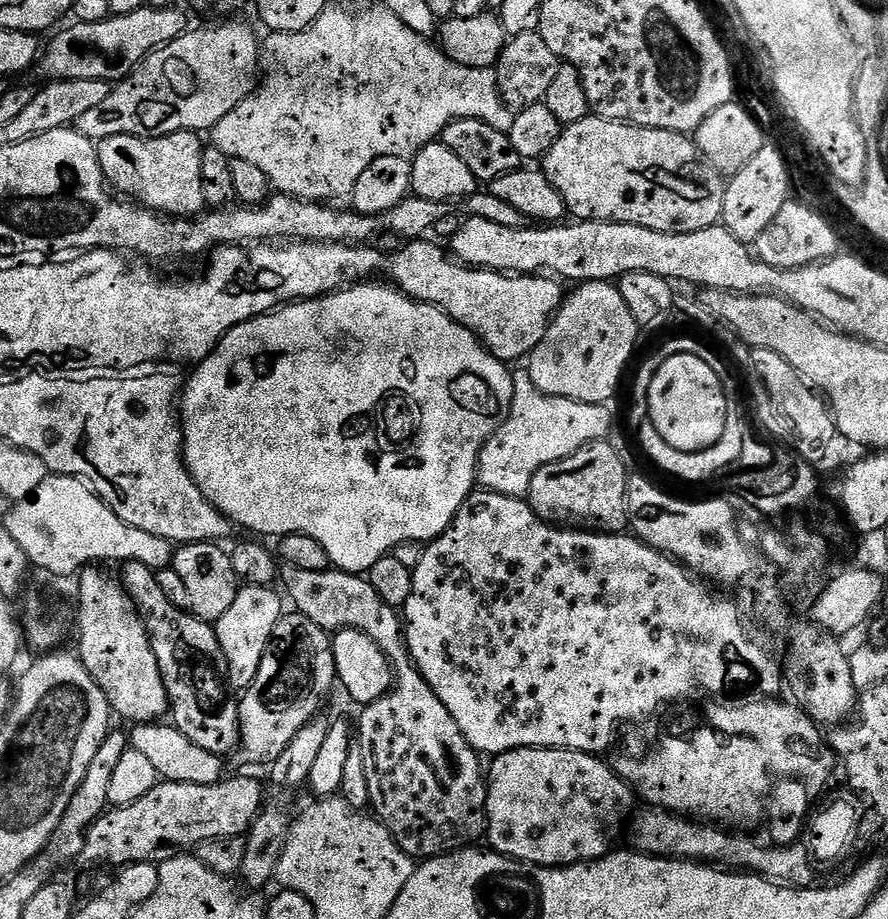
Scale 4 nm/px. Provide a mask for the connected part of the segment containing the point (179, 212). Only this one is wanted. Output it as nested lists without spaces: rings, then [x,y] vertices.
[[[175,132],[169,136],[111,136],[99,141],[100,165],[104,179],[117,193],[139,202],[143,207],[173,218],[196,218],[205,211],[202,194],[202,154],[205,145],[200,144],[197,133]]]

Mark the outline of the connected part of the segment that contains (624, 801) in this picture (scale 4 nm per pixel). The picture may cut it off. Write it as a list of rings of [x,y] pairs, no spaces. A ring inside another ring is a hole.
[[[519,748],[509,752],[501,752],[491,761],[492,769],[486,772],[488,785],[488,806],[486,809],[486,840],[489,840],[491,851],[500,852],[509,856],[511,860],[519,860],[522,864],[541,864],[544,868],[563,868],[565,864],[584,864],[587,860],[603,860],[613,851],[612,843],[620,832],[620,827],[625,827],[626,818],[634,812],[632,800],[634,793],[631,784],[620,777],[611,763],[603,764],[599,755],[591,752],[571,752],[568,748]]]

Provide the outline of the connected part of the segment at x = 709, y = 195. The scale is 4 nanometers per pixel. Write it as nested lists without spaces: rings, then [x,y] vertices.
[[[590,114],[582,122],[574,122],[561,131],[558,142],[554,142],[554,146],[550,146],[550,150],[542,157],[542,170],[546,174],[546,178],[550,178],[554,190],[558,190],[558,194],[562,194],[565,209],[571,215],[573,212],[573,217],[576,220],[622,222],[634,226],[646,226],[646,230],[658,230],[670,234],[706,230],[707,228],[715,228],[721,223],[720,215],[722,214],[722,202],[724,201],[725,177],[705,157],[701,156],[700,149],[682,132],[658,130],[657,128],[640,128],[637,124],[620,124],[617,120],[604,120],[601,116]]]

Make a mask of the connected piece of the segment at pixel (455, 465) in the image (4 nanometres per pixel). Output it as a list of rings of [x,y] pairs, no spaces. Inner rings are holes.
[[[361,282],[351,286],[345,286],[338,292],[331,293],[326,296],[317,296],[314,300],[301,300],[283,305],[264,316],[255,316],[253,320],[247,320],[244,324],[234,326],[234,330],[230,330],[218,342],[216,347],[205,360],[199,361],[195,365],[196,368],[192,372],[192,377],[186,380],[182,388],[182,399],[178,404],[178,415],[182,421],[184,429],[184,464],[188,467],[188,472],[194,478],[194,482],[198,486],[198,490],[202,490],[202,494],[213,504],[223,516],[231,520],[233,525],[249,528],[249,533],[255,534],[260,538],[268,538],[264,536],[276,536],[275,538],[283,538],[290,534],[298,534],[303,532],[304,535],[314,538],[314,542],[322,542],[322,550],[326,550],[328,559],[333,569],[341,572],[354,572],[357,574],[366,574],[374,566],[374,562],[378,562],[383,556],[389,555],[399,544],[412,544],[415,540],[424,540],[423,542],[431,542],[446,531],[452,525],[452,519],[458,514],[458,510],[462,506],[462,502],[466,502],[466,498],[477,487],[478,469],[480,467],[480,452],[486,446],[486,442],[500,428],[500,423],[508,416],[508,411],[512,405],[514,398],[514,375],[513,369],[505,361],[499,360],[496,355],[488,351],[483,344],[477,340],[476,335],[470,329],[461,326],[454,318],[450,318],[450,314],[446,314],[439,304],[423,304],[418,300],[413,300],[401,292],[399,288],[391,283],[372,284],[376,282]]]

